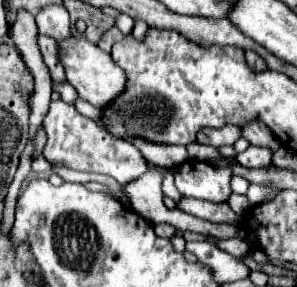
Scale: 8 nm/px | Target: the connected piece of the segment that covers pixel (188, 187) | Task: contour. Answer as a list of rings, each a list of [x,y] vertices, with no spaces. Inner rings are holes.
[[[187,160],[173,170],[175,186],[183,196],[225,202],[231,196],[233,170],[201,160]]]

